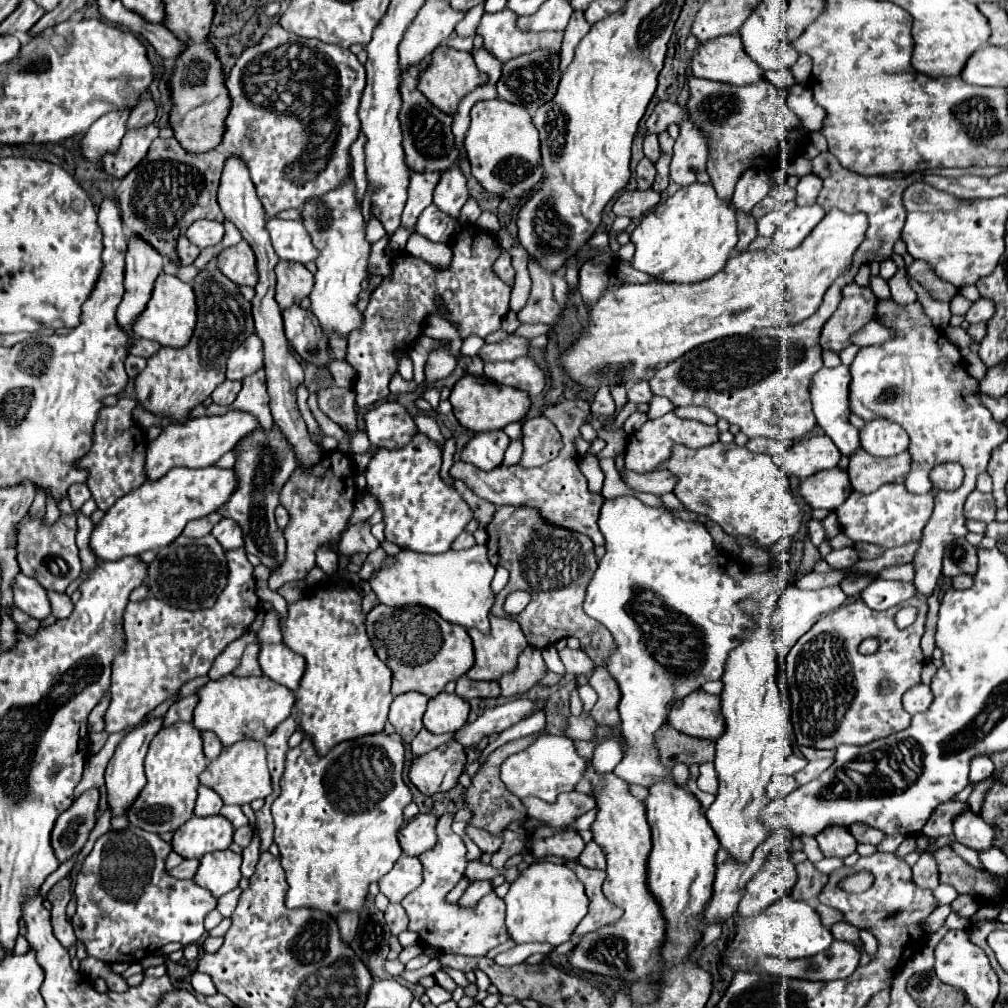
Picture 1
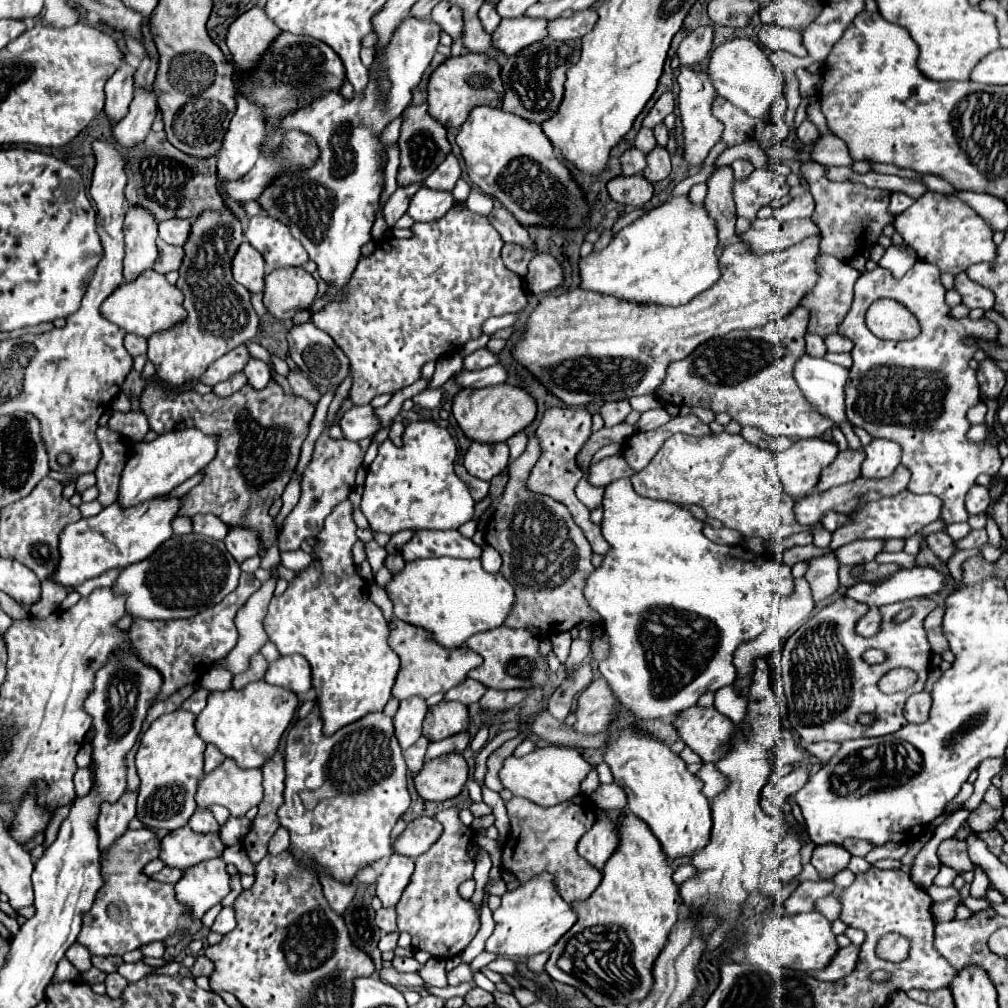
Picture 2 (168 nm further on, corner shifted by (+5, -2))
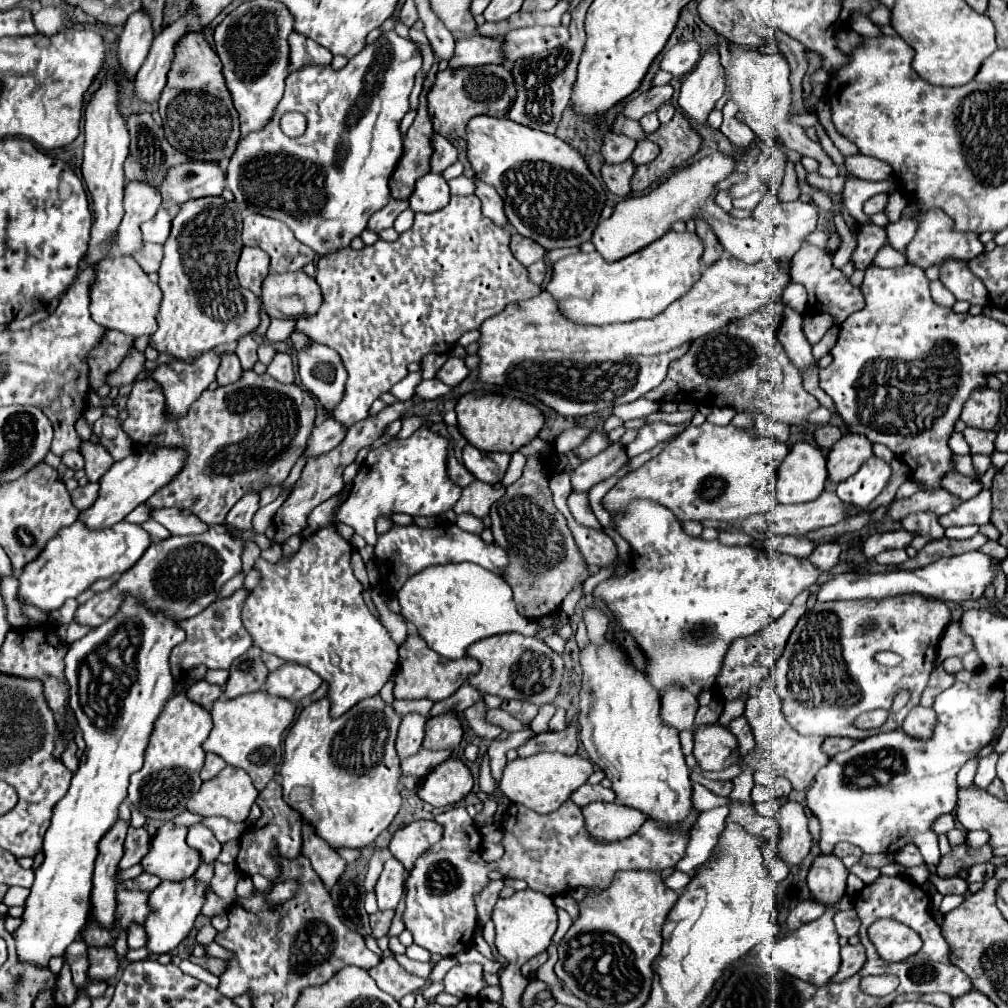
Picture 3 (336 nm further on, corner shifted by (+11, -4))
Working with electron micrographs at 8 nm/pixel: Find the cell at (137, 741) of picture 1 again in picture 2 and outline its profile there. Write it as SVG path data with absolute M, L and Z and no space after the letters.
M125 790L125 796L117 804L101 804L101 816L97 818L99 832L99 850L109 848L125 830L135 816L137 792Z

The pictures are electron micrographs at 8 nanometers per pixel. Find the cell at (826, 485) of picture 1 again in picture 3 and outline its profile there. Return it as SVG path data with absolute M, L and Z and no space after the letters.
M845 434L827 454L827 470L831 482L841 482L855 474L859 466L873 456L873 444L863 434Z

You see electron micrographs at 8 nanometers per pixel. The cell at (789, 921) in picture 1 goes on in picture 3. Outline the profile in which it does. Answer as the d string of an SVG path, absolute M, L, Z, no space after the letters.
M825 910L825 914L821 918L817 918L815 922L809 922L809 924L801 926L799 930L787 934L785 938L777 940L773 946L773 962L775 962L777 970L781 970L793 978L811 982L815 986L827 986L841 966L839 942L837 942L839 934L835 932L833 916L835 916L833 910Z

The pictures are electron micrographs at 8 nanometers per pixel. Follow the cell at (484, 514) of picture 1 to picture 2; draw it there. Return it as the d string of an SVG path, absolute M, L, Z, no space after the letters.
M457 464L457 466L455 466L455 472L457 472L457 476L467 484L467 488L469 488L469 492L471 492L471 496L473 496L475 502L481 502L483 498L487 498L487 494L489 494L489 482L483 482L483 480L477 480L475 476L471 476L471 474L463 468L463 464Z

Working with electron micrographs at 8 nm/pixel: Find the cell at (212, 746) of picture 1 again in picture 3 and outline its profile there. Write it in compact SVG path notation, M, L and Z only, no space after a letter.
M207 754L205 766L203 766L203 770L201 770L201 780L211 780L211 778L215 778L225 766L227 766L227 762L223 762L223 758L219 758L219 756L215 756L215 754Z

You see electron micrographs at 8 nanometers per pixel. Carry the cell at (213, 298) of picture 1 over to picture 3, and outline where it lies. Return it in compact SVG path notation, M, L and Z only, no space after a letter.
M207 196L189 200L181 206L171 222L171 234L163 244L163 262L159 268L159 288L163 290L163 302L157 316L159 328L151 336L153 348L173 354L183 362L193 362L199 354L227 342L237 342L243 334L249 334L259 326L259 314L263 308L261 298L243 288L235 274L241 250L241 210L235 202L227 202L221 196Z

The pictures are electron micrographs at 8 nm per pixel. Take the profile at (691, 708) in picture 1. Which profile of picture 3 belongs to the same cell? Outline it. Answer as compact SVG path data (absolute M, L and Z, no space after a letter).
M719 724L695 728L693 754L703 770L725 770L739 758L737 738Z

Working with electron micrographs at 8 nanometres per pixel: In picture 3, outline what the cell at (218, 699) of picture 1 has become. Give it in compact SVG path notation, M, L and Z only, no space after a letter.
M253 692L235 700L217 700L213 704L213 730L203 742L205 752L221 756L227 764L243 768L257 790L263 790L283 762L283 734L295 718L295 704L285 698Z

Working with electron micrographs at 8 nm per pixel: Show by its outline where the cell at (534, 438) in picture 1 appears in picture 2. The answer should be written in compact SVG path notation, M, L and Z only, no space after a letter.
M529 432L525 452L507 468L509 482L499 504L495 506L495 514L485 524L483 538L485 544L493 546L501 554L501 574L515 588L513 612L509 612L505 626L525 628L543 640L557 632L567 632L583 622L599 628L603 628L603 622L583 598L585 578L593 572L593 550L587 538L583 536L581 528L575 526L563 504L549 500L549 496L533 494L525 488L525 480L539 456L541 444L537 444L535 432Z

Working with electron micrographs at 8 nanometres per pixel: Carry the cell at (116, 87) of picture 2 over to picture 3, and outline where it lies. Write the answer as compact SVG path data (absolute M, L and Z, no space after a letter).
M141 8L133 12L127 18L125 30L119 38L119 64L121 64L121 70L125 70L129 78L133 78L137 70L141 68L143 60L147 58L153 38L155 38L155 30L153 30L147 10Z

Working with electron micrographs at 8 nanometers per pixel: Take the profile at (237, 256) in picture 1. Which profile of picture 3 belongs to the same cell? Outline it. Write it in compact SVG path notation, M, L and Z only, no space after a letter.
M243 248L239 264L237 264L237 278L243 288L249 288L257 296L261 296L261 284L269 274L269 258L263 250Z

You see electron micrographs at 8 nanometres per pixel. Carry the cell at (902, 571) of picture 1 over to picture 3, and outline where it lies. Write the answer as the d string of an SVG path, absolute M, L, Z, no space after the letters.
M885 550L881 552L875 562L879 564L885 564L885 566L891 566L891 564L901 564L905 560L905 550Z

